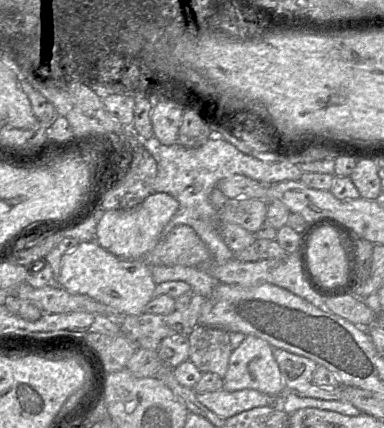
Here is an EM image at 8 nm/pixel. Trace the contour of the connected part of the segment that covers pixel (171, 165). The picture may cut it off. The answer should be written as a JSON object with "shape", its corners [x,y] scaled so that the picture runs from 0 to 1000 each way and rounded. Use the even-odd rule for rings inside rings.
{"shape":[[[563,318],[510,346],[479,343],[466,334],[440,341],[398,334],[398,364],[409,379],[409,411],[398,428],[398,451],[438,451],[466,474],[461,495],[419,542],[419,561],[456,530],[490,526],[508,537],[539,575],[549,591],[549,612],[557,619],[583,617],[607,605],[609,593],[570,544],[570,495],[544,467],[544,456],[565,428],[583,416],[622,407],[688,432],[708,432],[734,423],[779,423],[789,407],[789,400],[766,381],[656,367]]]}

